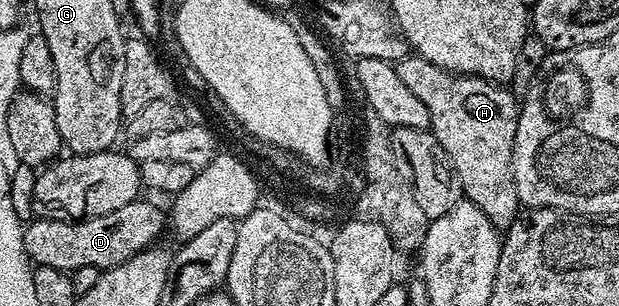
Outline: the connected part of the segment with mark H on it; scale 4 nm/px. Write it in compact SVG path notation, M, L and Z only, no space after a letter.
M409 55L401 61L395 62L398 71L398 79L422 99L426 111L430 111L432 124L430 131L442 143L442 151L450 159L455 167L460 180L460 192L497 231L507 231L514 219L521 212L522 206L518 199L518 187L514 187L513 179L513 145L517 135L517 116L520 113L520 103L511 88L495 81L487 81L481 77L471 77L465 73L451 73L434 63L430 63L425 57Z

